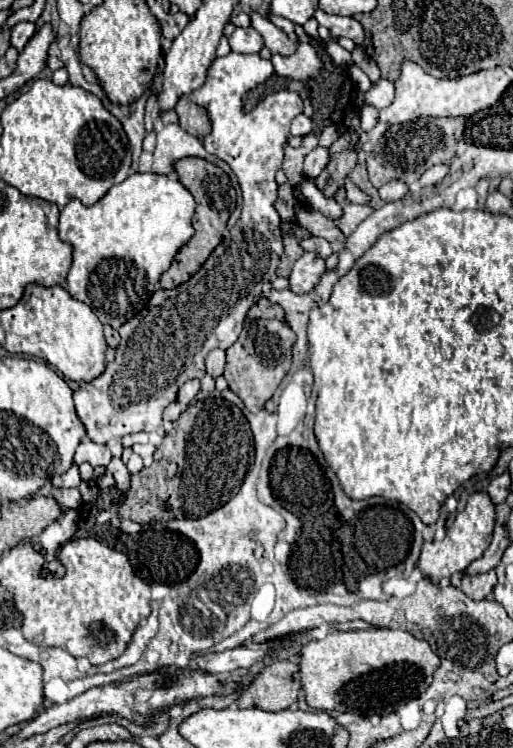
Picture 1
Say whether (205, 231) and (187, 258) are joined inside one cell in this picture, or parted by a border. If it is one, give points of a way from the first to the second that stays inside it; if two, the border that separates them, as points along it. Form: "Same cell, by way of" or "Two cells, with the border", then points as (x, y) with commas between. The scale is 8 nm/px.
Same cell, by way of (192, 245)

